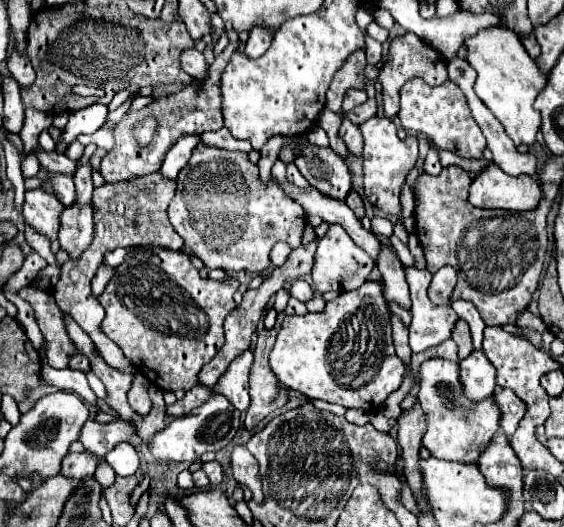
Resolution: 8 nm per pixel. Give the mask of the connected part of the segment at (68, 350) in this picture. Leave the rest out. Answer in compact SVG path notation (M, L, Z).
M33 284L17 292L33 306L35 320L47 342L47 364L51 368L69 368L69 358L79 354L65 328L65 312L57 306L53 290L41 290Z

